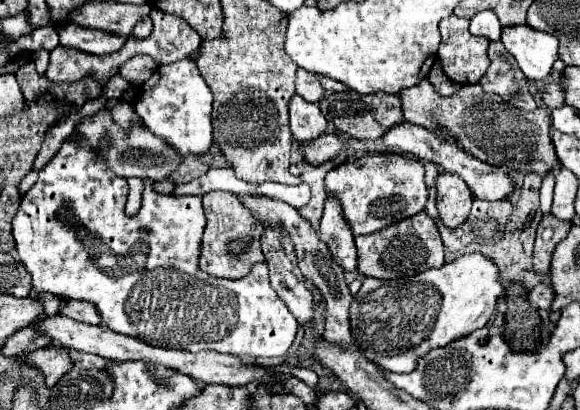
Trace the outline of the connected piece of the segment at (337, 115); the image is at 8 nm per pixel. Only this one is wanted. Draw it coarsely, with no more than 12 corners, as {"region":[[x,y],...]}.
{"region":[[329,93],[319,103],[335,129],[381,139],[401,125],[401,97]]}

